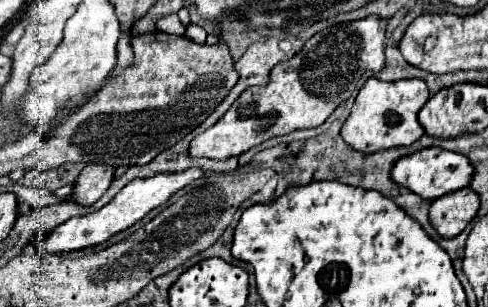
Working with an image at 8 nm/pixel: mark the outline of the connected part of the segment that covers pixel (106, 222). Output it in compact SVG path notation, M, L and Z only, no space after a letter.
M192 167L192 169L186 169L182 173L156 173L150 179L148 177L146 179L134 179L126 187L122 187L122 191L108 205L104 205L102 209L98 209L90 215L72 217L64 225L58 225L46 237L46 251L48 253L62 253L62 251L74 251L74 249L84 249L84 247L104 243L108 237L128 229L130 225L140 221L144 215L148 215L152 209L166 203L170 199L170 195L174 195L176 191L180 191L182 187L190 185L192 181L196 181L200 177L204 177L204 171L198 169L198 167Z

